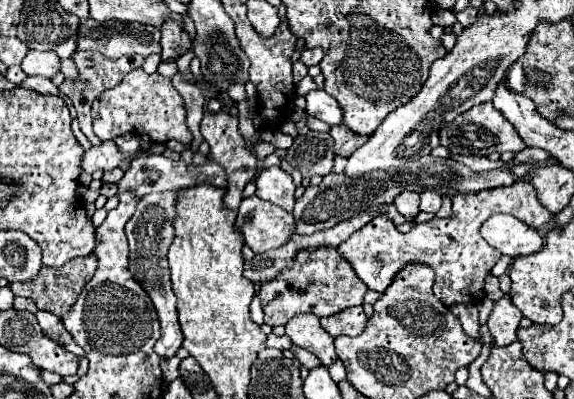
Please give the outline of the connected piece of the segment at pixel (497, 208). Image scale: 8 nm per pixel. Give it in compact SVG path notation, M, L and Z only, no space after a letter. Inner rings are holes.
M515 181L509 187L495 187L489 191L479 191L479 193L469 193L469 195L457 195L457 201L453 199L453 213L447 219L431 219L427 223L415 223L413 229L409 233L399 233L393 225L393 221L389 217L375 217L369 225L365 225L361 231L353 233L345 243L341 243L337 249L341 255L345 255L345 259L351 263L351 267L355 269L357 277L373 291L383 293L389 283L393 283L397 271L401 271L407 263L423 263L429 265L435 271L435 297L441 299L441 303L445 303L447 307L455 305L455 303L479 303L485 297L485 277L489 275L489 271L493 269L493 265L499 261L501 252L491 247L479 233L479 227L495 213L509 213L513 217L519 217L523 223L531 225L531 227L541 227L549 221L549 211L537 201L535 197L535 187L529 181Z

